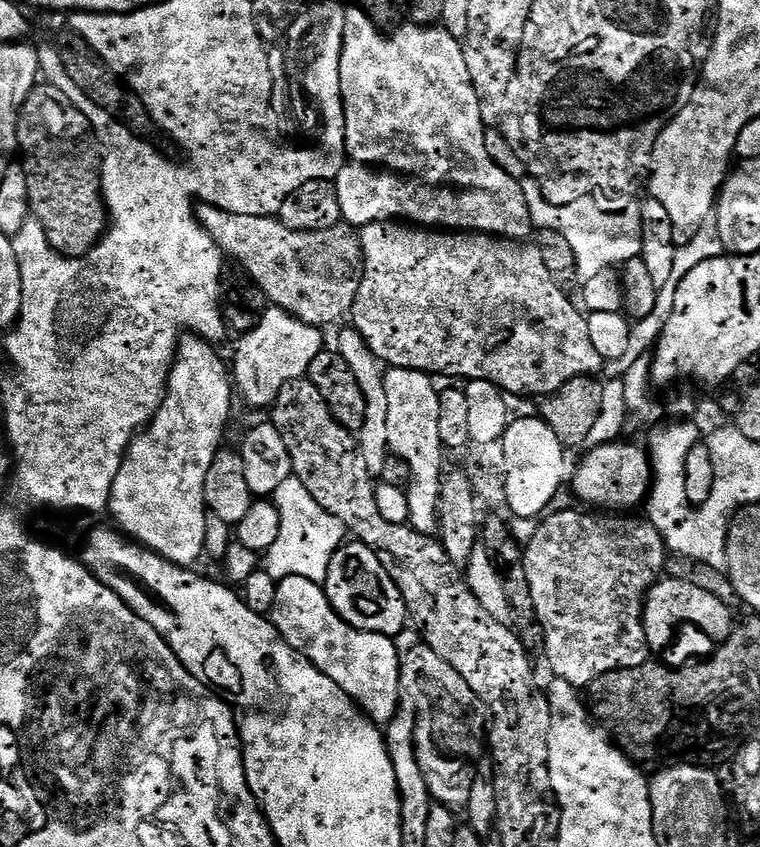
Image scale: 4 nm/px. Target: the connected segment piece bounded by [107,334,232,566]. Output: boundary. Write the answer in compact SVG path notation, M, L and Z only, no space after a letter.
M192 334L185 335L177 343L172 365L168 369L168 381L160 408L147 428L137 435L125 452L124 461L120 463L108 499L107 511L112 512L116 519L115 527L127 539L179 566L192 566L200 555L205 555L209 517L204 507L206 470L210 470L212 459L221 447L220 439L224 436L228 411L232 408L232 392L227 377L222 376L222 370L214 360L211 348L211 345L205 344Z

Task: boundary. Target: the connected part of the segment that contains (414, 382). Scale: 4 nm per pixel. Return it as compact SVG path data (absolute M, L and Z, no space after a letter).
M388 368L384 376L384 429L386 430L387 451L397 456L408 467L410 479L406 484L406 499L408 501L408 520L411 527L421 534L428 534L438 524L438 499L442 483L442 471L445 449L438 438L438 414L440 402L438 394L431 389L429 377L423 372L415 372L409 368Z

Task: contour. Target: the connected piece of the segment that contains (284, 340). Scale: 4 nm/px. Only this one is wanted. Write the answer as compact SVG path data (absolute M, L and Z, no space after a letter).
M269 307L268 313L257 319L256 326L250 331L243 333L239 337L240 345L236 348L236 357L232 360L231 379L236 379L234 388L240 391L240 396L252 408L267 409L276 400L276 395L282 390L282 386L286 386L292 380L299 380L305 375L310 366L310 362L314 362L314 358L322 351L320 344L319 327L311 324L303 324L300 320L293 319L288 313L281 311L280 308Z

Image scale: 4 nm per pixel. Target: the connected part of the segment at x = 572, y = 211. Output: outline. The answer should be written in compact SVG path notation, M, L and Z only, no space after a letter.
M589 198L587 200L579 200L573 204L567 204L561 208L556 208L553 204L541 203L540 209L535 209L534 220L539 227L544 230L551 230L560 233L564 240L573 251L576 259L576 274L581 281L594 278L594 274L598 274L598 270L606 270L607 268L616 268L628 263L629 260L635 260L640 255L642 250L642 226L640 225L640 209L633 206L633 208L624 208L621 212L603 212L602 209L596 205L595 199Z

